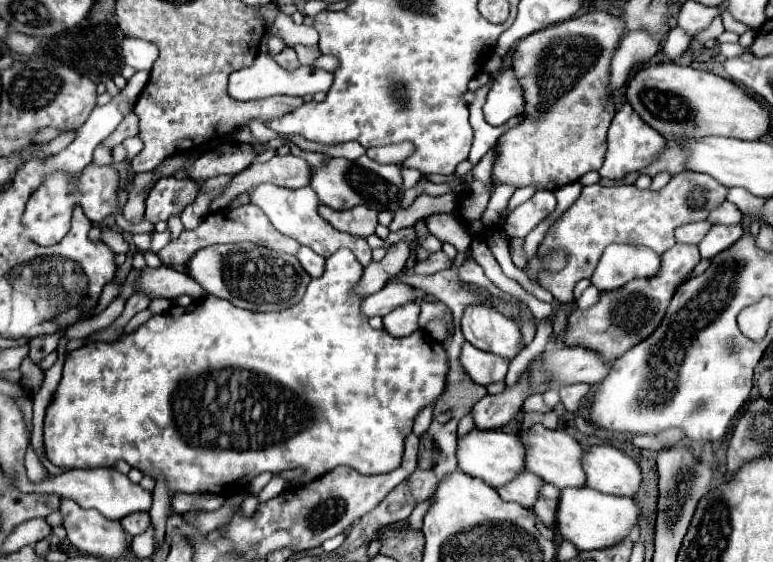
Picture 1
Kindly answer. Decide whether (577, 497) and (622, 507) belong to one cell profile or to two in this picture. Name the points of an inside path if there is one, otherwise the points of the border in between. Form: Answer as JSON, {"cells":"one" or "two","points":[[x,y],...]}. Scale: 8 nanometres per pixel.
{"cells":"one","points":[[599,504]]}

